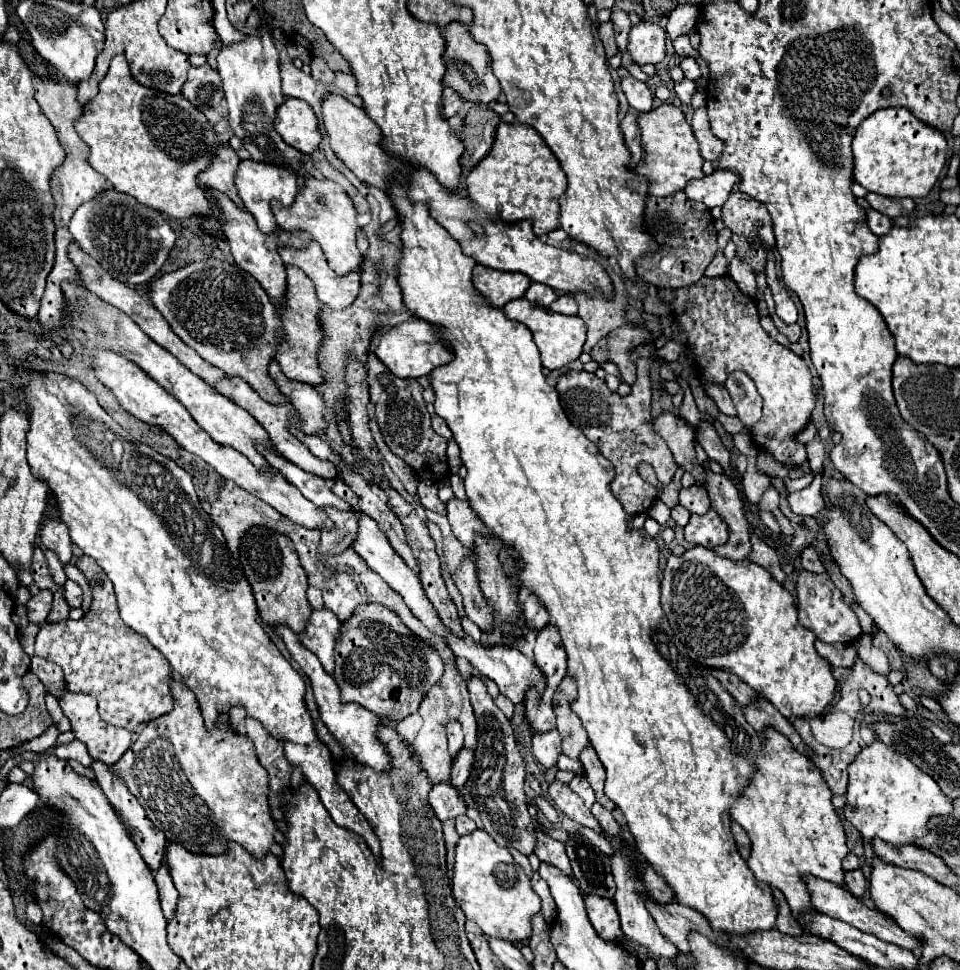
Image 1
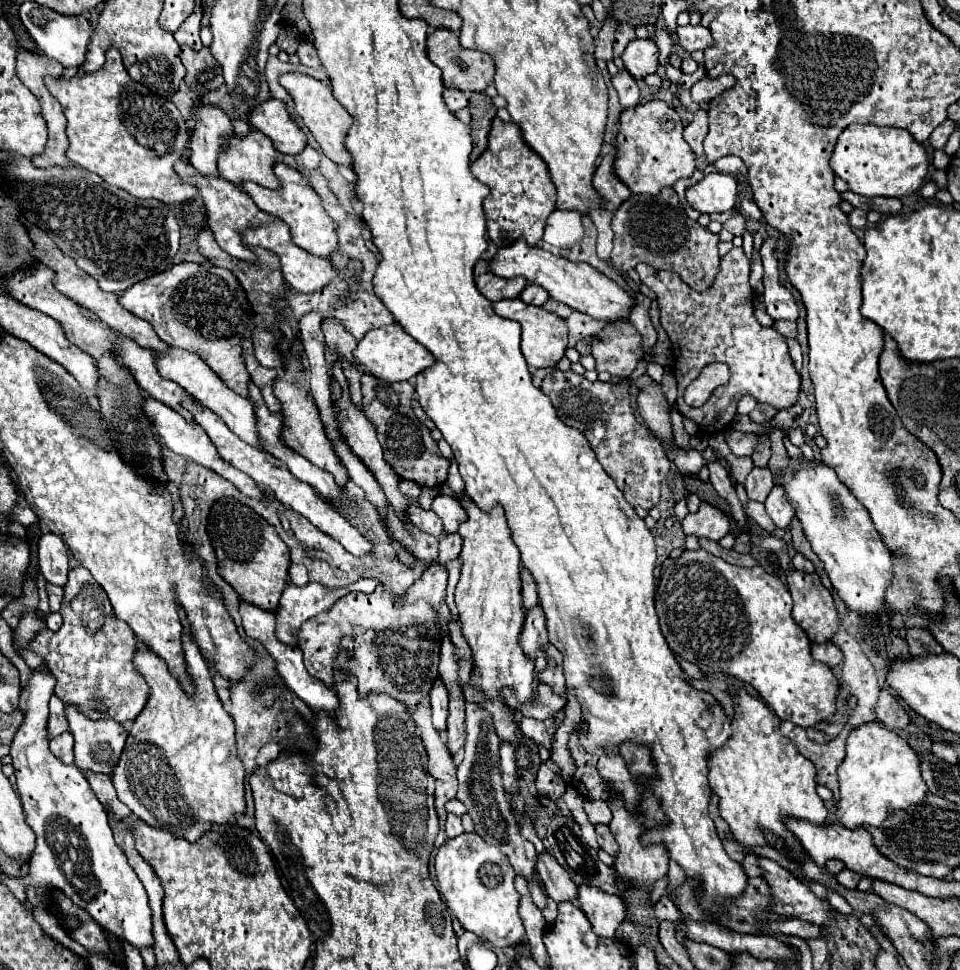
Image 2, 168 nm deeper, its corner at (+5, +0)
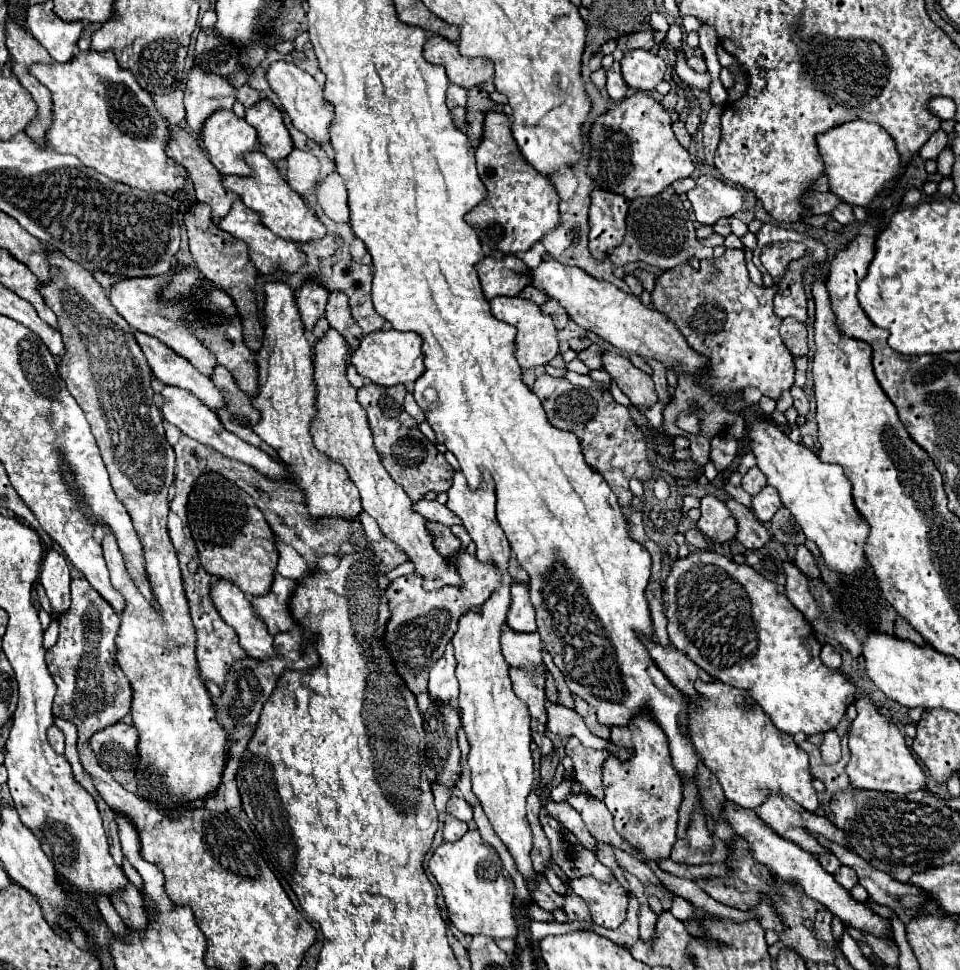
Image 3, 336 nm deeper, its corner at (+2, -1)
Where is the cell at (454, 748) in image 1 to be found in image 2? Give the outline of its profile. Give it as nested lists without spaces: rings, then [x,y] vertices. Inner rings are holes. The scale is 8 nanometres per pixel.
[[[438,677],[438,683],[434,683],[434,687],[430,689],[430,701],[432,701],[432,723],[436,731],[442,731],[446,729],[448,717],[448,689],[442,677]]]

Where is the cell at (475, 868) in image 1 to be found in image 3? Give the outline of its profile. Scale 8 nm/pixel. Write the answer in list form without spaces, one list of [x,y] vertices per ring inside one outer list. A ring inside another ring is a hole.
[[[477,830],[467,832],[457,842],[443,842],[433,852],[429,860],[429,870],[443,892],[449,918],[457,930],[469,936],[475,934],[485,934],[491,938],[517,936],[517,924],[513,914],[515,886],[509,874],[505,874],[497,850],[491,844],[483,842]]]

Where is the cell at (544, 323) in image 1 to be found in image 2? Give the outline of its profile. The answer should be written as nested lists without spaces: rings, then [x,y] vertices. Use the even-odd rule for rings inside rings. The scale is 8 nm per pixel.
[[[520,297],[500,299],[498,303],[492,303],[492,307],[504,319],[512,319],[512,321],[518,321],[522,325],[520,349],[522,349],[522,355],[524,355],[524,359],[530,367],[534,367],[534,369],[554,367],[564,357],[564,351],[568,347],[568,329],[566,329],[564,319],[560,319],[558,315],[554,315],[554,313],[542,309],[542,307],[526,305]]]

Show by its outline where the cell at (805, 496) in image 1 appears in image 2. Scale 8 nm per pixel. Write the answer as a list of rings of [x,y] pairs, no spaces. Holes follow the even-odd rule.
[[[774,485],[770,495],[766,497],[764,501],[764,507],[766,507],[766,513],[768,517],[774,521],[776,527],[780,529],[786,529],[790,525],[790,521],[794,519],[794,509],[790,507],[790,503],[786,501],[784,497],[784,489],[780,485]]]

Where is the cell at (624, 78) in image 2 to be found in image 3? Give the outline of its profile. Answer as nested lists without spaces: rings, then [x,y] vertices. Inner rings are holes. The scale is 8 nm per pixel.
[[[613,62],[613,66],[607,70],[607,94],[615,100],[621,102],[627,96],[629,86],[623,82],[623,74],[621,74],[621,66],[619,62]]]

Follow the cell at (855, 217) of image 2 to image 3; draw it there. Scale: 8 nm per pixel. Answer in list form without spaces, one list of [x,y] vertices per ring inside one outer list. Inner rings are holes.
[[[839,204],[839,206],[833,210],[833,218],[835,218],[837,222],[841,222],[843,226],[851,224],[851,222],[855,220],[855,216],[853,216],[853,206],[851,206],[851,204]]]

